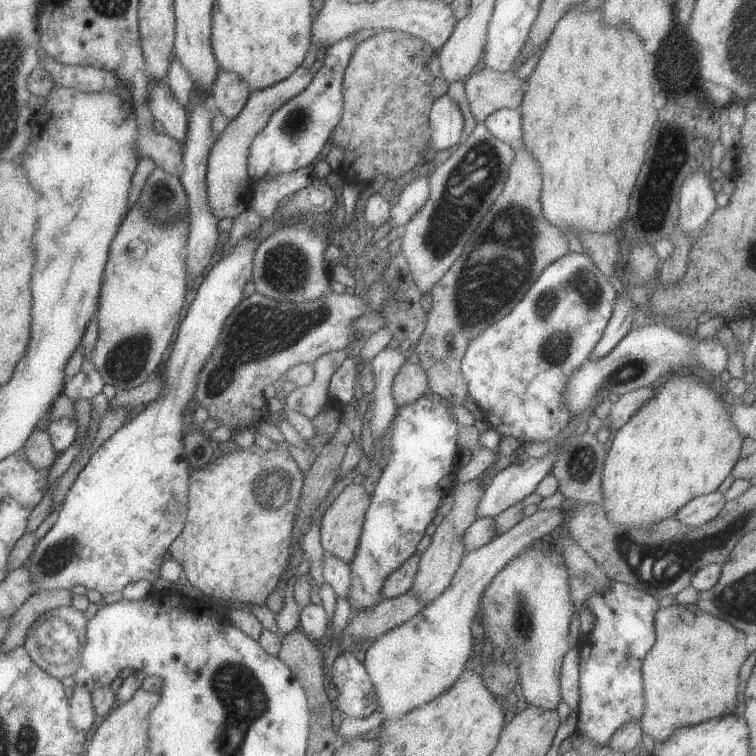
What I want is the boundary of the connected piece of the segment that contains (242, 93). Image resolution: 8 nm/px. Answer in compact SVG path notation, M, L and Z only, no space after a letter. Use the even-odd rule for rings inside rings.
M220 68L211 86L211 95L213 104L231 121L244 108L251 90L239 74Z

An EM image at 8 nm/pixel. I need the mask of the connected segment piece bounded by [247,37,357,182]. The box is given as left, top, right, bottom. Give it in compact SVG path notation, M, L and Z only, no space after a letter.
M352 37L330 45L323 66L310 84L272 113L268 124L256 135L249 150L248 172L253 182L266 175L288 173L306 167L320 154L342 118L343 78L356 47L357 43Z

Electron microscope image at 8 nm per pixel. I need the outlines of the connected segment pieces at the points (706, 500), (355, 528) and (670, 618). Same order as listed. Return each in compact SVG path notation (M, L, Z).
M718 491L700 495L679 508L675 517L686 526L697 527L712 520L723 509L725 502L723 494Z
M350 483L344 487L321 518L321 545L325 553L333 554L347 563L351 563L360 542L365 512L368 510L370 503L371 496L366 492L362 484L353 485Z
M674 603L670 607L662 607L658 609L655 614L655 633L656 644L654 648L648 652L643 660L643 685L646 699L646 706L641 718L640 726L643 728L645 734L650 735L655 741L665 741L677 728L693 725L710 720L710 718L716 718L718 714L734 714L734 706L738 705L739 684L738 672L740 672L740 666L745 663L748 654L748 648L746 648L747 634L738 630L735 626L732 626L727 620L721 619L719 616L714 616L712 613L702 610L696 603L680 604Z

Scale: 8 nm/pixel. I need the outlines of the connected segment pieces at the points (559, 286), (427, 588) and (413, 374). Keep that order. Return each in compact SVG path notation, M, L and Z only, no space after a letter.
M570 251L566 256L560 257L552 264L549 264L540 273L540 276L532 283L522 300L519 300L519 303L506 315L506 318L489 325L488 328L485 328L476 338L470 341L461 362L461 371L466 380L469 396L481 408L484 421L489 427L494 427L501 436L514 436L514 438L522 440L523 443L528 440L536 442L547 441L557 437L561 428L564 428L572 419L569 410L561 399L566 381L572 372L589 360L592 350L595 349L596 344L603 337L606 325L612 316L616 295L617 291L608 281L608 277L598 270L594 261L585 252Z
M484 476L465 483L460 482L453 488L452 493L455 500L453 507L437 526L431 544L423 552L413 587L410 590L417 594L419 600L422 599L425 602L425 606L444 592L460 566L462 557L465 555L463 536L468 527L472 526L478 518L477 508L482 500L485 488Z
M407 360L393 378L391 391L398 408L412 404L430 391L428 375L419 364Z

